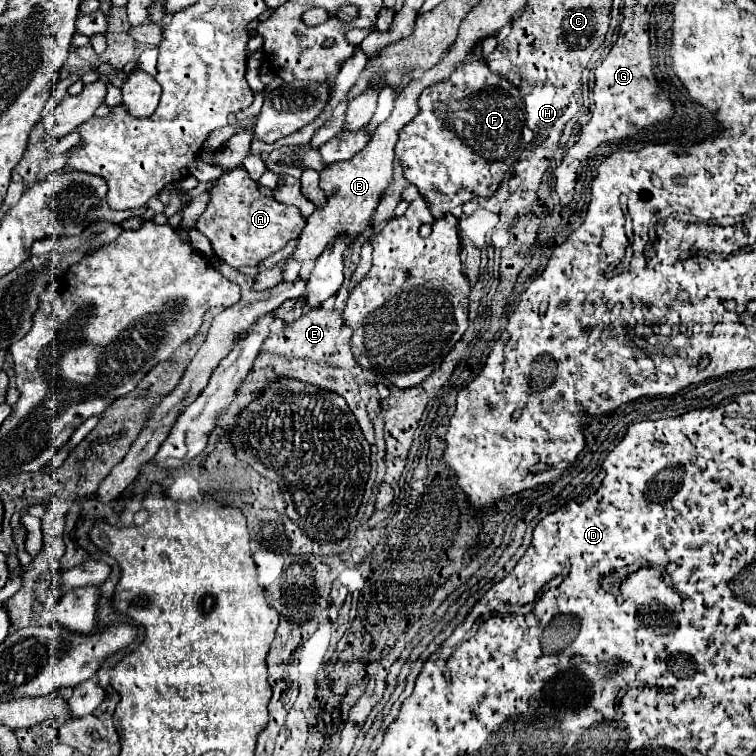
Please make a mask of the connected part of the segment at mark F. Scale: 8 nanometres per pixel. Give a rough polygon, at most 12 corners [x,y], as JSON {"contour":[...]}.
{"contour":[[484,59],[426,87],[396,161],[434,219],[534,139]]}

